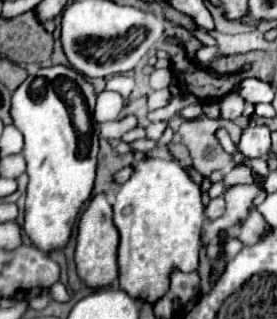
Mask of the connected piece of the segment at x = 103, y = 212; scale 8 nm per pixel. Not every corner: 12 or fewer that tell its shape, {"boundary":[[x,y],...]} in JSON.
{"boundary":[[95,195],[79,221],[81,281],[117,281],[119,235],[111,203]]}

